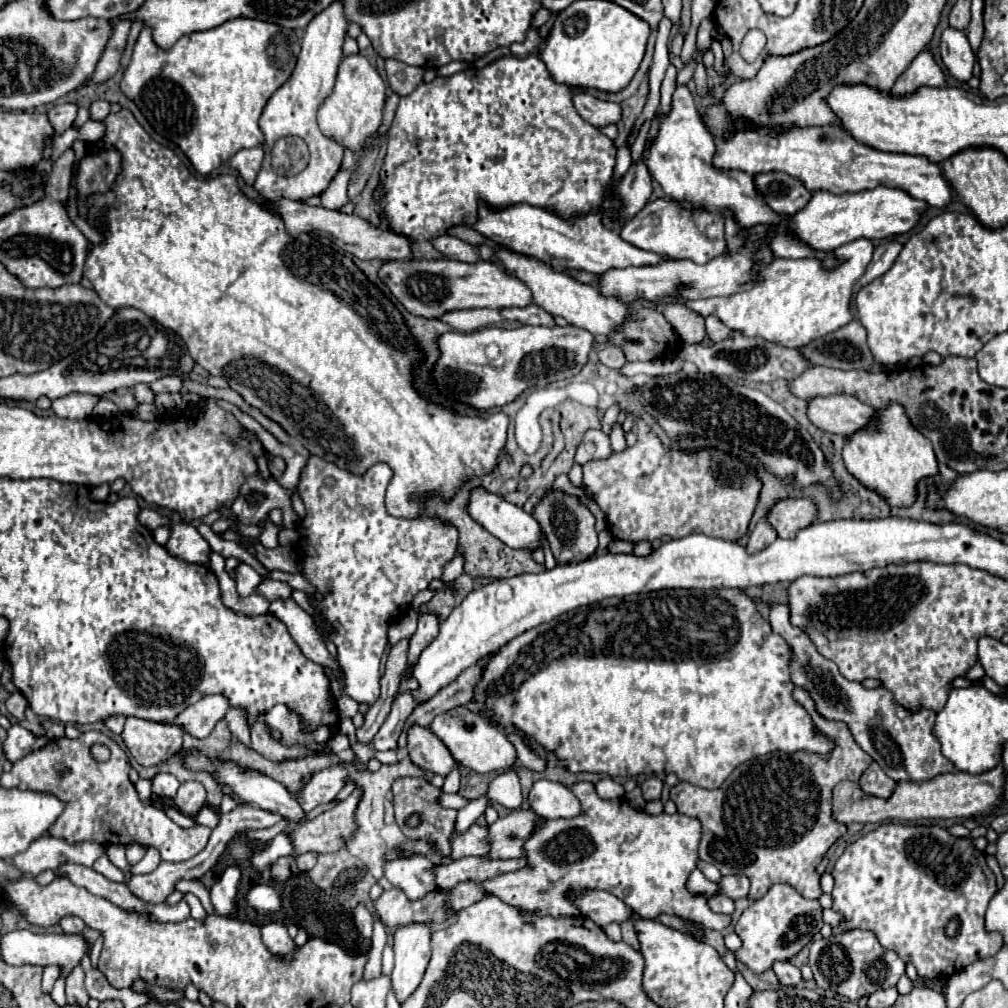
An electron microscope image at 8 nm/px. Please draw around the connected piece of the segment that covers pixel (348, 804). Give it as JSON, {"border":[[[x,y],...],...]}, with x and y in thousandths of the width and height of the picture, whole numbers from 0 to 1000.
{"border":[[[358,782],[350,784],[340,796],[322,804],[313,813],[303,815],[295,821],[289,831],[293,847],[301,845],[336,845],[338,839],[344,839],[346,829],[354,825],[352,806],[358,796]]]}

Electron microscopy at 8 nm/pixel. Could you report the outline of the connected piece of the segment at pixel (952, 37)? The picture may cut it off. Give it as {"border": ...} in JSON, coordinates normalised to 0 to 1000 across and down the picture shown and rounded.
{"border":[[[949,28],[936,30],[932,50],[934,50],[934,58],[936,58],[938,67],[949,79],[959,81],[965,75],[967,56],[965,56],[965,50],[961,46],[961,40],[959,40],[957,32],[953,32]]]}

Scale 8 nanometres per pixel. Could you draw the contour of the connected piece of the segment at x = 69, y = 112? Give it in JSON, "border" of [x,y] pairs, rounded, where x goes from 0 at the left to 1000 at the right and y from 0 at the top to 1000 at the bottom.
{"border":[[[57,103],[49,109],[49,121],[53,123],[57,133],[70,127],[74,117],[76,117],[76,103]]]}

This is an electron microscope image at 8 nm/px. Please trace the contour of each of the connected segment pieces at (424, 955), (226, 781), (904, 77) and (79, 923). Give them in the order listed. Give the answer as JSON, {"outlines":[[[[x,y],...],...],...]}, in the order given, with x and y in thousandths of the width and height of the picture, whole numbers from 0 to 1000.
{"outlines":[[[[422,917],[398,919],[390,927],[392,960],[388,966],[390,984],[400,996],[418,976],[418,968],[426,956],[426,921]]],[[[189,742],[186,746],[184,744],[178,744],[174,750],[182,756],[182,760],[186,764],[191,764],[191,766],[207,766],[217,778],[227,780],[241,796],[247,796],[247,798],[257,800],[261,804],[277,806],[285,813],[299,813],[301,812],[301,804],[299,804],[297,796],[293,794],[293,790],[289,790],[281,778],[273,776],[271,772],[263,770],[261,766],[255,766],[255,764],[249,764],[249,762],[241,762],[235,756],[229,756],[229,754],[217,754],[213,750],[205,750],[199,744],[195,744],[195,742]]],[[[924,48],[916,50],[904,62],[904,65],[890,77],[888,85],[884,87],[884,93],[900,95],[900,93],[908,91],[908,87],[912,87],[912,85],[928,85],[928,87],[938,85],[938,73],[936,73],[934,65],[928,62]]],[[[66,909],[66,911],[63,911],[61,915],[59,915],[59,919],[63,921],[63,925],[64,927],[82,927],[82,923],[84,923],[84,915],[80,913],[80,911],[76,911],[76,909]]]]}

